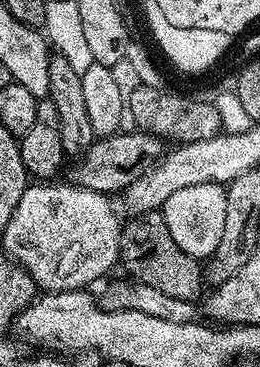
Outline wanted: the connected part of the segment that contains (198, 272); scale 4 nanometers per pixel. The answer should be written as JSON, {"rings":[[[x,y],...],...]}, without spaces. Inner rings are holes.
{"rings":[[[161,210],[145,212],[138,218],[142,219],[125,224],[122,233],[121,266],[126,266],[137,282],[152,285],[152,289],[160,289],[160,293],[168,293],[168,297],[180,297],[180,301],[194,303],[197,295],[203,294],[203,264],[184,253],[184,249],[180,249],[176,241],[172,241],[172,233],[168,233],[168,225],[162,219]]]}

